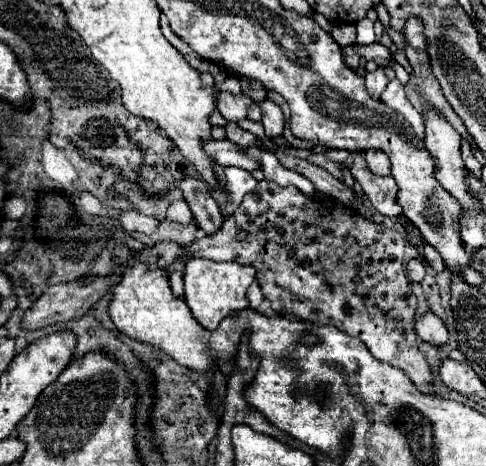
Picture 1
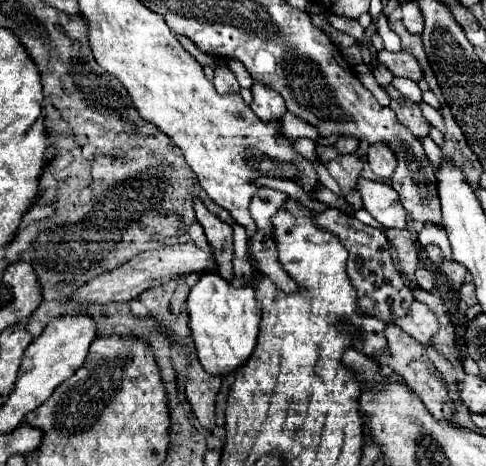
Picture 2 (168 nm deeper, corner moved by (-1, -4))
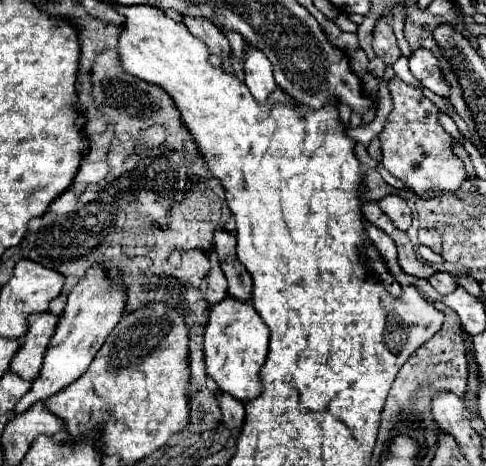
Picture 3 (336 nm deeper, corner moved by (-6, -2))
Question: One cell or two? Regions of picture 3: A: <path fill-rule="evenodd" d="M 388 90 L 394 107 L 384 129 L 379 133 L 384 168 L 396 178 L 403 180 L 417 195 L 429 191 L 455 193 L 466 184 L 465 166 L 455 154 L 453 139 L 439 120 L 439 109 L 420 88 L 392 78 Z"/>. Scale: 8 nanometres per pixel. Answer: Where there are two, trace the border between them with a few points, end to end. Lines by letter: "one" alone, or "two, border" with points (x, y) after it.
A: one

